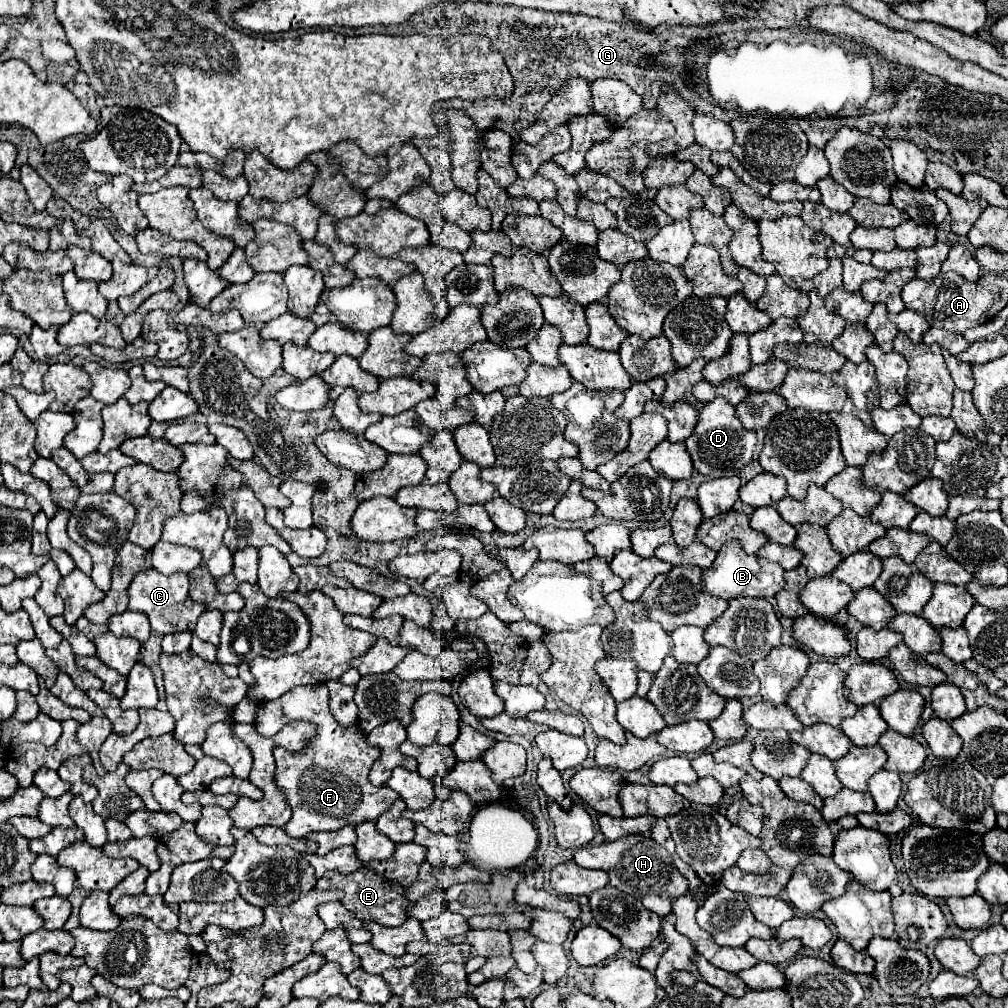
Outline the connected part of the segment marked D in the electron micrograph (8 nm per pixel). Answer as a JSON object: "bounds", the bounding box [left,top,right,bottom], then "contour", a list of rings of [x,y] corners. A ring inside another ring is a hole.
{"bounds":[685,397,755,477],"contour":[[[721,397],[707,403],[701,409],[699,415],[699,423],[695,427],[695,431],[691,433],[691,437],[685,439],[685,447],[693,459],[693,467],[697,473],[705,475],[705,477],[727,477],[727,475],[735,475],[737,469],[745,467],[755,451],[755,433],[745,431],[739,417],[735,415],[735,407],[729,405],[727,401],[723,401]]]}

